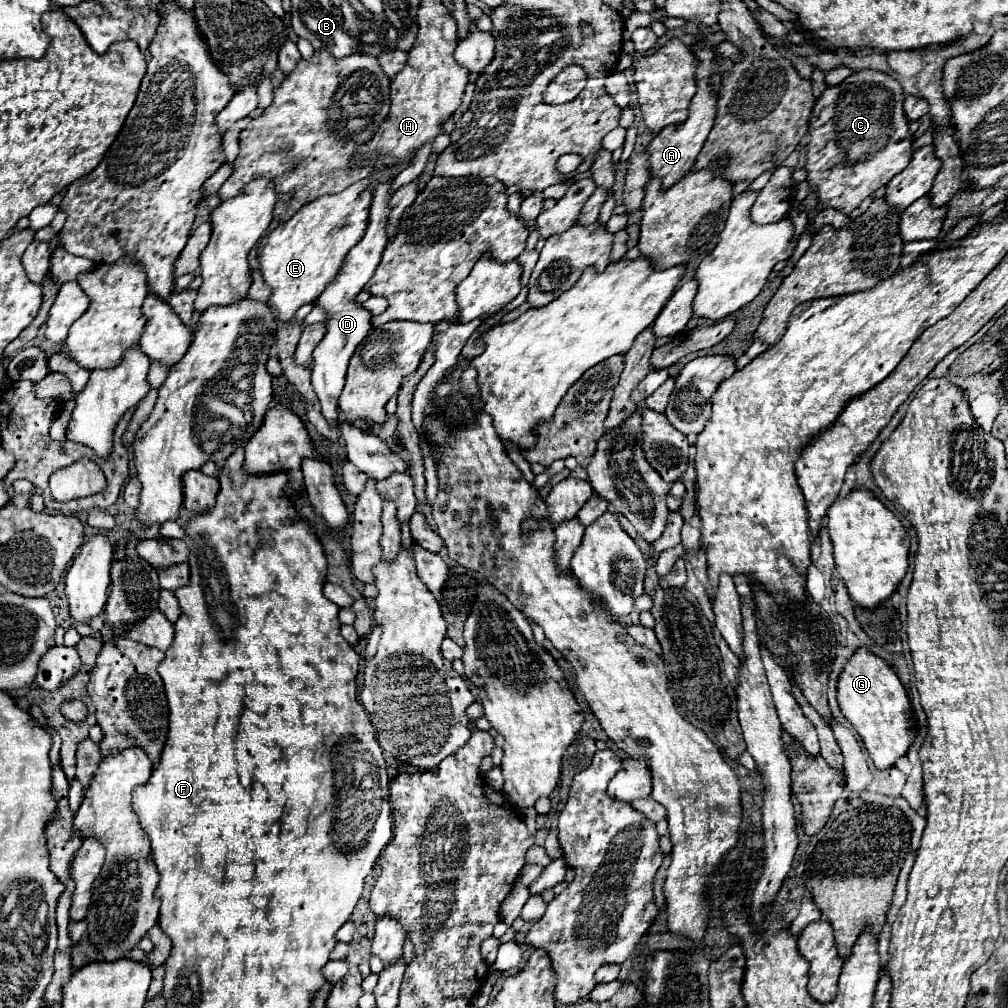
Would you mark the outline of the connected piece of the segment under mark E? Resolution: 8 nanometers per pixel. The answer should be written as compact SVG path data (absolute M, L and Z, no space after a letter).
M359 180L339 194L309 202L289 222L277 226L259 240L259 270L271 288L267 304L275 312L279 324L291 322L301 306L315 302L323 294L323 288L339 276L347 252L365 236L371 200L373 190L369 188L369 180Z

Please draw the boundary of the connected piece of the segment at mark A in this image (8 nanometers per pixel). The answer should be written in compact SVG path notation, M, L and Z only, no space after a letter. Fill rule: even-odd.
M701 48L701 50L693 50L695 56L701 60L701 66L697 70L697 94L691 98L691 106L689 106L689 116L683 124L679 126L671 126L671 128L663 128L645 148L647 152L647 166L649 166L649 174L651 178L663 178L663 190L669 190L675 182L681 180L681 176L687 176L695 164L697 154L701 152L711 128L713 128L713 120L715 120L715 104L717 104L717 92L713 92L713 88L709 86L709 76L711 76L711 60L713 60L713 50L711 48Z

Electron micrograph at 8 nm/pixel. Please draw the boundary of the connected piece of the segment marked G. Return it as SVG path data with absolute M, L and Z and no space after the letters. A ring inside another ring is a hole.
M859 648L845 664L837 682L837 702L843 716L861 736L873 764L877 768L891 768L897 758L905 756L913 744L911 732L911 704L905 686L897 674L867 648Z

